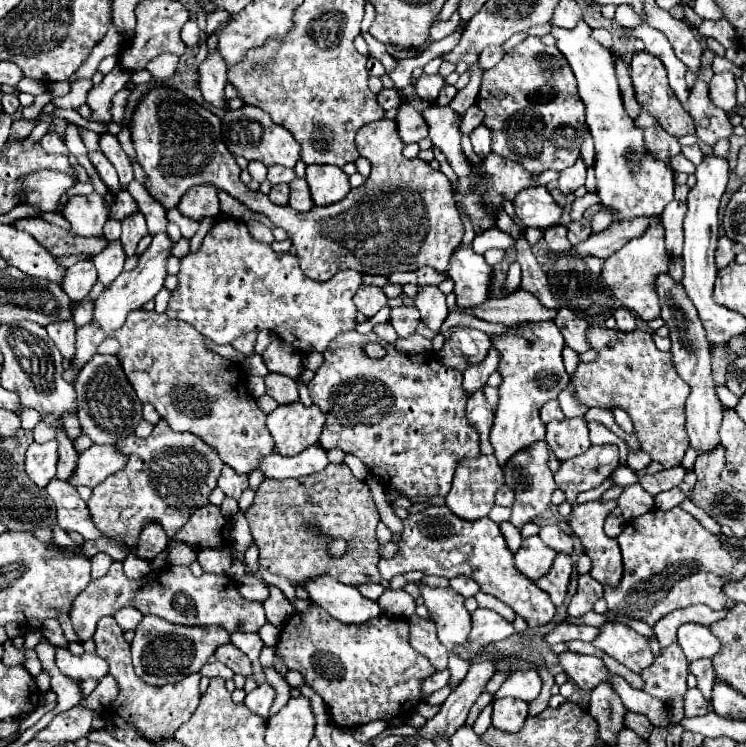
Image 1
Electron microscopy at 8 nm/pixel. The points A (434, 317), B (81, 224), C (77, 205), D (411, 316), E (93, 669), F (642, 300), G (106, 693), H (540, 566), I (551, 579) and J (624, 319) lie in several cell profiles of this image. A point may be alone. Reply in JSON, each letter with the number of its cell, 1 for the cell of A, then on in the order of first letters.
{"A":1,"B":2,"C":2,"D":3,"E":4,"F":5,"G":6,"H":7,"I":8,"J":9}

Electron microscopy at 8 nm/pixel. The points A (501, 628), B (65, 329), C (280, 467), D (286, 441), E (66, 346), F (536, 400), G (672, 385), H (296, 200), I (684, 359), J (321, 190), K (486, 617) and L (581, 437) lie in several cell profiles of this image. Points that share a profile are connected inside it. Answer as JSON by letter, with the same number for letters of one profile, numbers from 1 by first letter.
{"A":1,"B":2,"C":3,"D":4,"E":2,"F":5,"G":6,"H":7,"I":8,"J":9,"K":1,"L":10}

